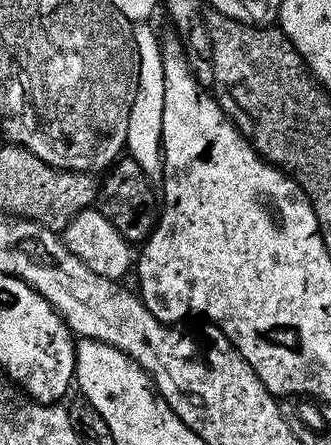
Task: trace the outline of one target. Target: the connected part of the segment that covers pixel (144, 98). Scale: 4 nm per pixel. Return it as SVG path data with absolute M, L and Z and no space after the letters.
M140 23L135 26L136 35L136 53L140 57L140 66L138 67L138 87L131 90L134 95L134 103L129 105L130 111L130 127L126 127L126 153L127 156L134 159L134 163L138 163L138 167L142 167L142 171L146 171L146 175L156 183L164 176L164 148L160 146L162 143L162 107L166 99L166 79L162 71L162 55L160 54L161 38L156 37L156 33L151 29L151 24Z

